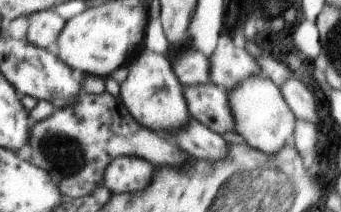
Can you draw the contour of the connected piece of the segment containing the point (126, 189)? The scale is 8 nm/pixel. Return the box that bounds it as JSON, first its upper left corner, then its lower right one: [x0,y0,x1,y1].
[102,157,156,195]

